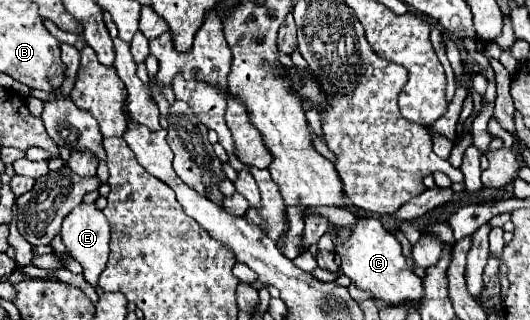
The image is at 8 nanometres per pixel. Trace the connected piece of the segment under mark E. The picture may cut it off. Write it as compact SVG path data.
M88 203L74 207L64 217L62 241L68 249L68 253L82 265L86 281L96 287L96 283L98 283L96 279L102 273L102 269L106 267L106 261L108 261L108 255L110 255L110 225L108 225L106 217L102 215L102 211L98 211L94 205L88 205Z

